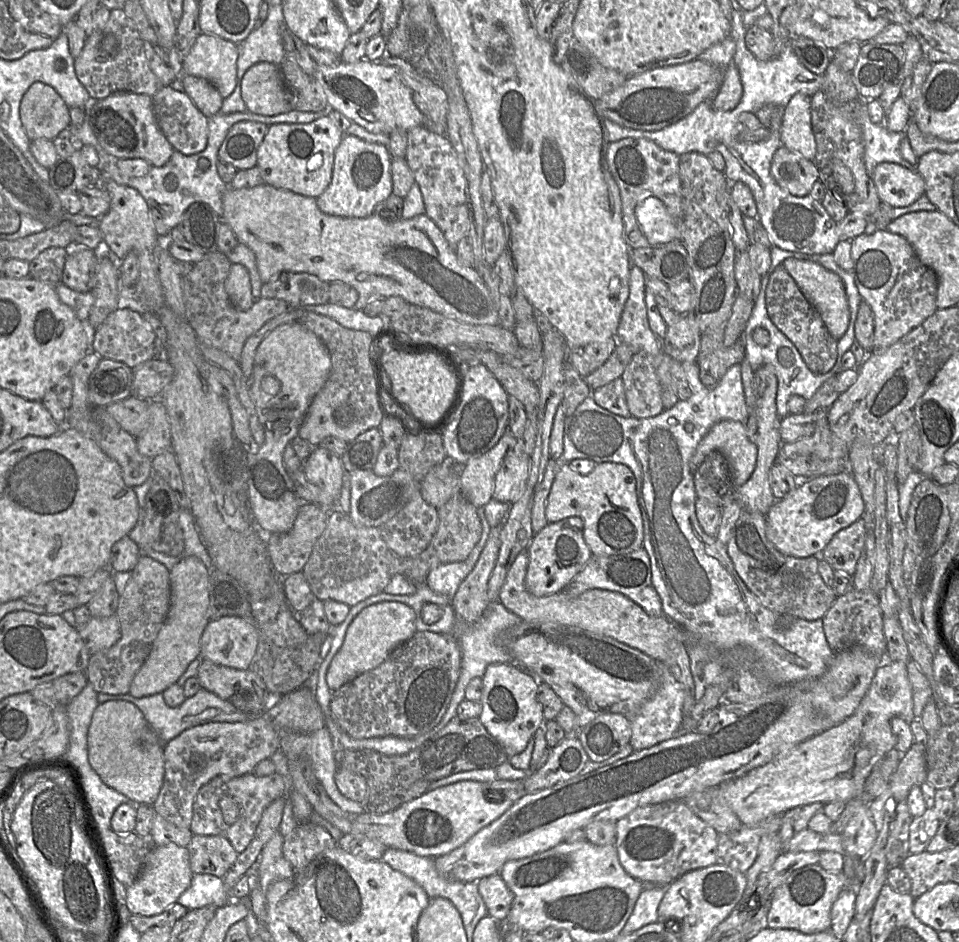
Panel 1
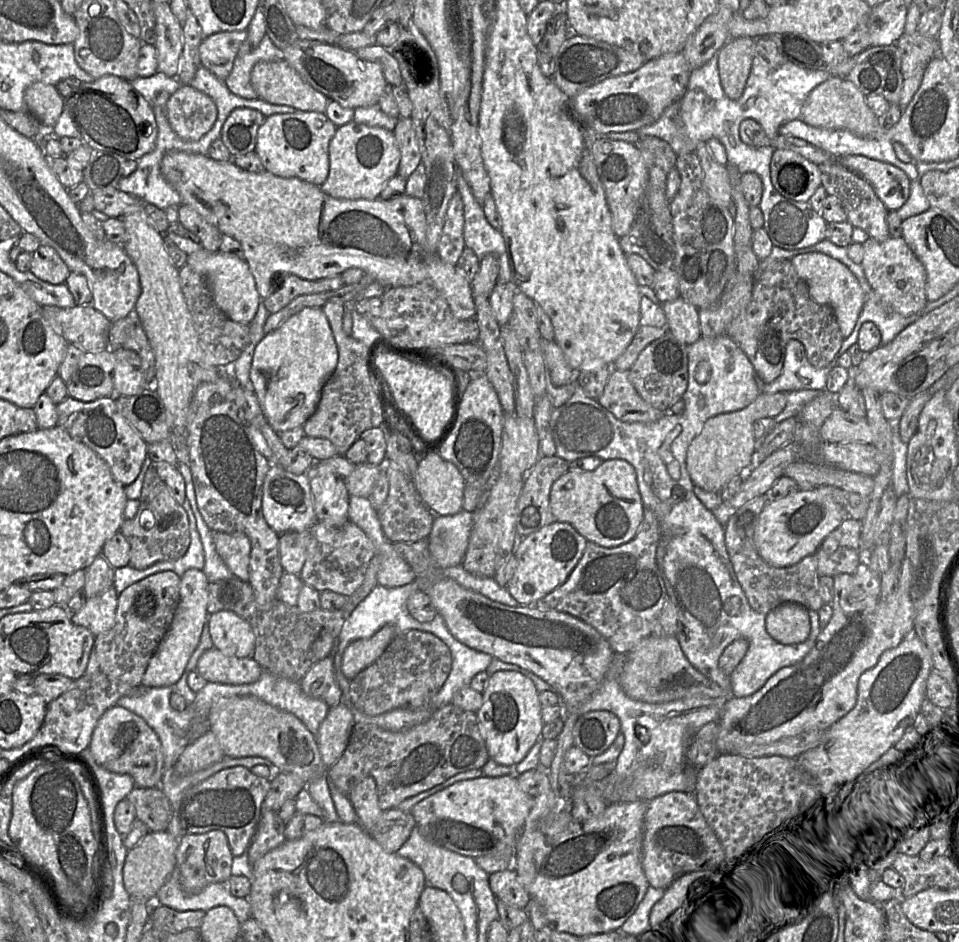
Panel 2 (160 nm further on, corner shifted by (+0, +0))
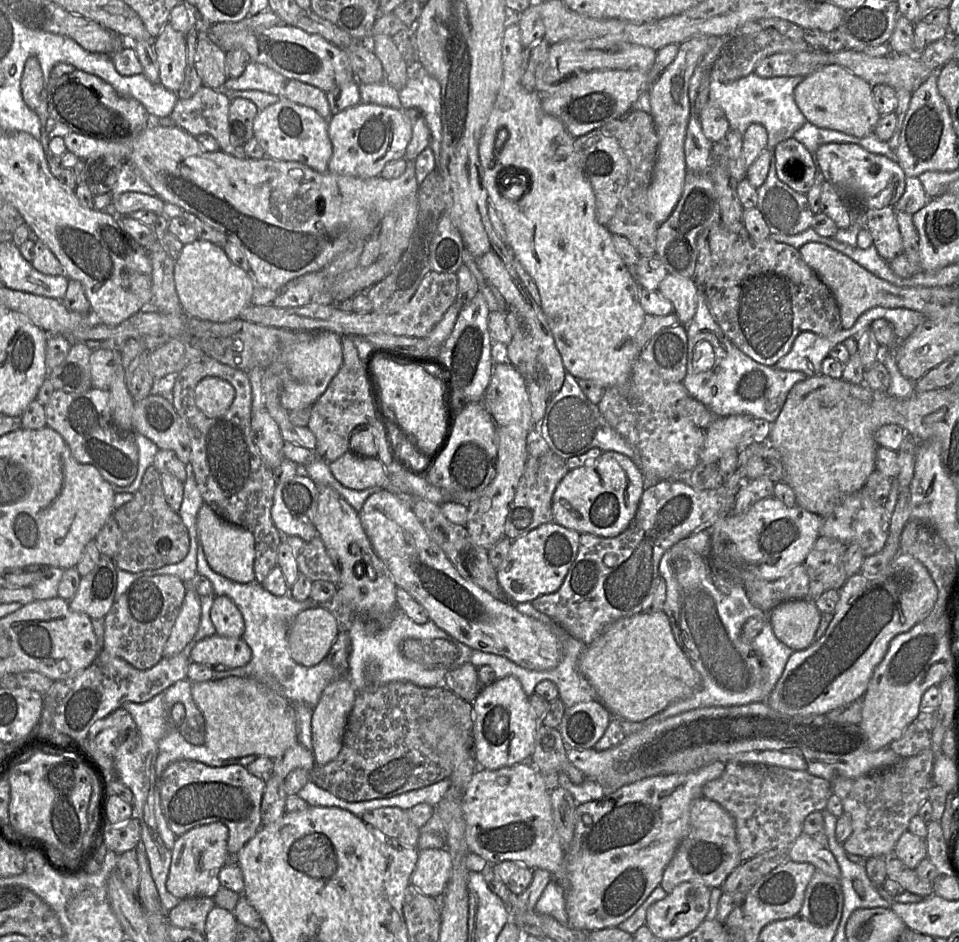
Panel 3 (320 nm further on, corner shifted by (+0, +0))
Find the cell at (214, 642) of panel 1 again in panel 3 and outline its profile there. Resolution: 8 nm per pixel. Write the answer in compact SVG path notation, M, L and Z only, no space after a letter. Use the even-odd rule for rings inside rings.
M215 595L210 618L216 634L229 638L242 638L245 630L242 613L227 596Z

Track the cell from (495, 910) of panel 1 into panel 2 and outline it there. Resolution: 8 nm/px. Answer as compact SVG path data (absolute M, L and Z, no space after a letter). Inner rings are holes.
M513 867L490 874L489 885L496 898L508 905L527 909L531 896L519 880Z

